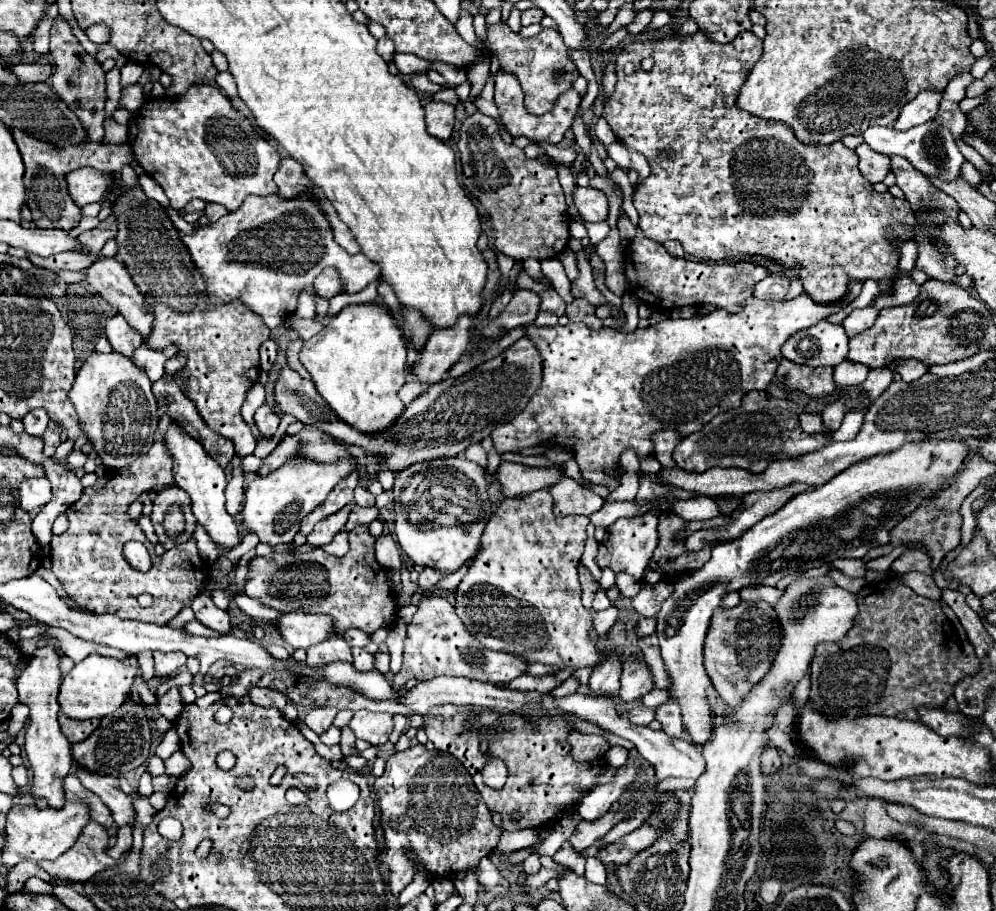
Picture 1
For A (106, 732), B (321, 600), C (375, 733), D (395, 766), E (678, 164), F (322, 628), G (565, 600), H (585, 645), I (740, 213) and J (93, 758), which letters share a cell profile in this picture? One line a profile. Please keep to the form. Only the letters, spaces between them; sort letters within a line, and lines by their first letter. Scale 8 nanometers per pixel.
A J
B
C
D
E I
F
G H

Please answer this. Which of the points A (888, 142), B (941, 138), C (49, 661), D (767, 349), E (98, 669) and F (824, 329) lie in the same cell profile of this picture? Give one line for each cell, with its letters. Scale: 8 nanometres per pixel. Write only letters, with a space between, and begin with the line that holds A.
A B
C
D
E
F

